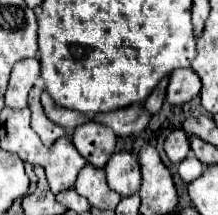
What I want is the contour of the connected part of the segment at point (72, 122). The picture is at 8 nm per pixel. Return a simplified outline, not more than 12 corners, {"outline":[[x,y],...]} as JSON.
{"outline":[[42,93],[42,107],[50,121],[64,129],[76,129],[88,117],[58,107]]}

